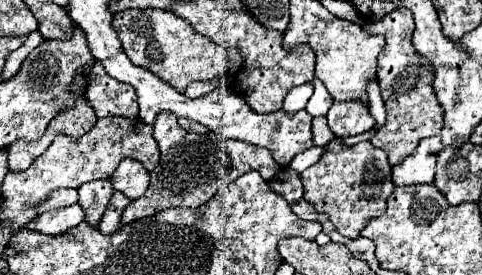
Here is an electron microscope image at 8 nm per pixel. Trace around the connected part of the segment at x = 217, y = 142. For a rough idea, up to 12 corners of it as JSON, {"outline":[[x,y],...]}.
{"outline":[[158,113],[160,163],[120,225],[200,207],[250,169],[280,171],[268,149],[186,133]]}

